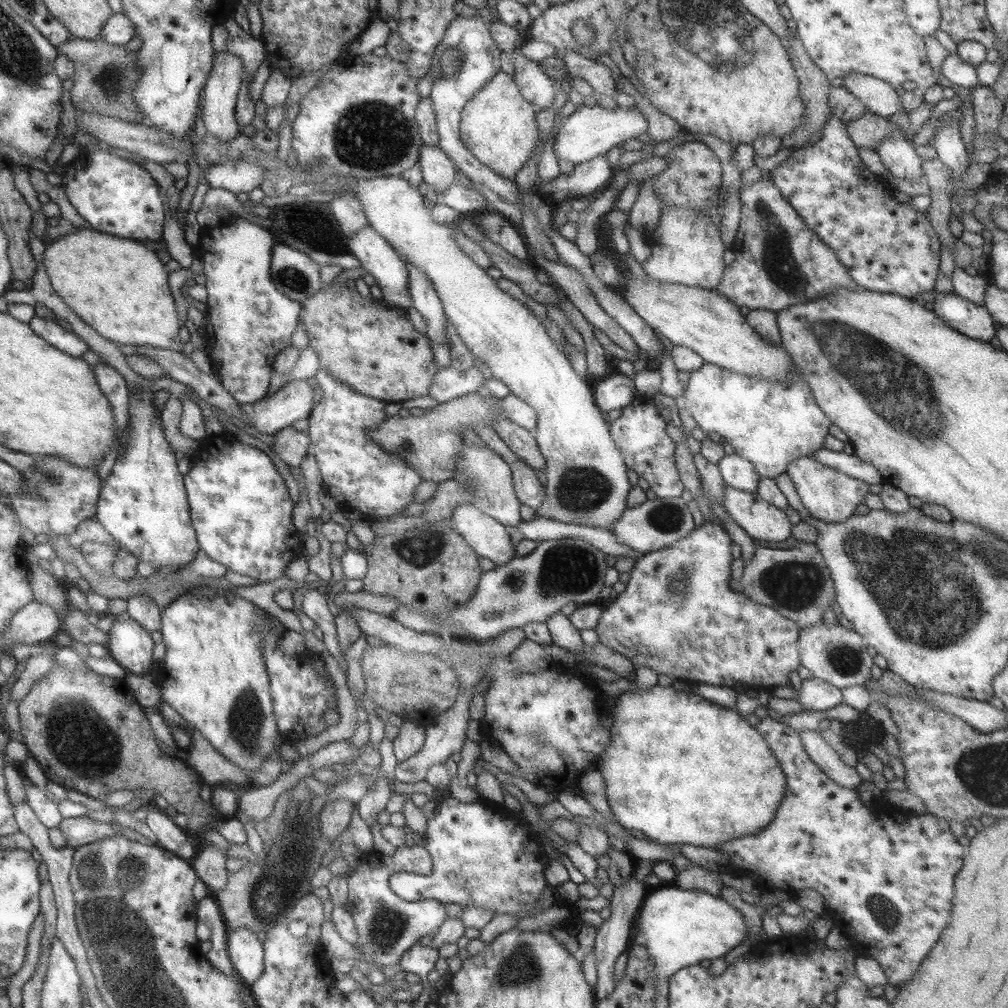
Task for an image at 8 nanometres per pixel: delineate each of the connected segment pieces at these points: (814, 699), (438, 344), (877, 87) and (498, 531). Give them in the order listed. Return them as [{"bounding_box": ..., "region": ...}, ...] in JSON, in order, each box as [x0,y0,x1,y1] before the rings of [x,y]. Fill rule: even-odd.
[{"bounding_box":[795,676,842,710],"region":[[[812,676],[801,681],[795,699],[807,710],[829,710],[842,703],[839,689]]]},{"bounding_box":[404,260,449,370],"region":[[[404,260],[409,277],[407,277],[407,288],[411,298],[411,307],[415,308],[426,323],[425,335],[429,337],[433,363],[436,370],[439,367],[449,367],[449,346],[445,342],[445,316],[441,301],[437,293],[431,287],[431,281],[423,271],[419,271],[408,260]]]},{"bounding_box":[842,73,902,119],"region":[[[849,73],[842,79],[842,87],[855,95],[855,98],[869,110],[868,113],[887,119],[895,112],[902,111],[901,98],[890,84],[859,73]]]},{"bounding_box":[449,504,518,566],"region":[[[472,504],[455,506],[449,518],[453,530],[463,537],[475,554],[493,561],[495,566],[503,566],[518,556],[506,528]]]}]

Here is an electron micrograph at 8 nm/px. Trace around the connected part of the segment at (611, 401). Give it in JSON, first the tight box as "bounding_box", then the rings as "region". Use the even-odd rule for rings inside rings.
{"bounding_box":[591,372,637,414],"region":[[[620,372],[591,384],[595,406],[603,414],[627,406],[637,395],[633,380]]]}

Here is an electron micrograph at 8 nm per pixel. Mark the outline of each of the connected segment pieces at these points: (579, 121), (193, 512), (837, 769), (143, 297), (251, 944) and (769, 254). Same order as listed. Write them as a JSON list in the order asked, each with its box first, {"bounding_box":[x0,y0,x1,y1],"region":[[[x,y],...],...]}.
[{"bounding_box":[551,104,648,165],"region":[[[582,104],[574,111],[560,124],[551,142],[557,160],[569,160],[573,165],[591,160],[595,156],[605,155],[610,148],[623,143],[624,140],[645,133],[648,126],[643,114],[635,107],[633,109],[621,107],[605,109],[597,104],[588,106]]]},{"bounding_box":[182,434,303,583],"region":[[[218,434],[200,440],[197,450],[191,455],[191,462],[191,469],[182,476],[182,482],[190,509],[191,527],[199,548],[208,558],[222,564],[225,570],[254,578],[257,583],[285,575],[291,560],[300,558],[303,545],[301,532],[292,526],[294,504],[289,499],[288,484],[284,484],[287,478],[279,475],[271,458],[259,448]]]},{"bounding_box":[797,729,862,788],"region":[[[799,729],[797,731],[801,745],[807,756],[817,764],[827,777],[829,777],[835,784],[847,788],[857,788],[862,780],[855,768],[845,765],[839,758],[837,752],[831,749],[824,741],[822,736],[816,731],[808,729]]]},{"bounding_box":[40,227,182,352],"region":[[[77,227],[77,231],[57,237],[54,240],[48,241],[43,251],[43,259],[40,261],[43,266],[44,272],[47,273],[47,278],[53,290],[57,293],[57,296],[63,300],[71,312],[75,312],[79,319],[83,320],[85,324],[95,329],[95,332],[106,338],[111,342],[117,342],[117,344],[131,344],[135,346],[149,345],[151,347],[157,347],[162,349],[169,349],[182,352],[181,340],[179,340],[179,330],[181,322],[178,319],[177,312],[175,310],[175,304],[171,292],[169,292],[169,286],[167,285],[168,272],[163,263],[159,261],[159,257],[156,255],[156,251],[152,251],[151,248],[145,246],[144,242],[136,241],[136,239],[126,239],[123,237],[116,237],[107,233],[99,231],[93,231],[92,229],[85,229],[83,227]]]},{"bounding_box":[227,927,263,986],"region":[[[241,927],[228,931],[227,953],[234,972],[250,986],[263,971],[263,948],[255,933]]]},{"bounding_box":[716,177,853,312],"region":[[[759,177],[753,183],[745,183],[740,188],[739,198],[741,216],[735,240],[729,248],[734,252],[735,260],[723,269],[723,275],[717,283],[716,291],[719,294],[738,307],[747,306],[751,310],[767,308],[777,312],[792,304],[803,304],[819,295],[827,295],[829,291],[833,291],[833,287],[853,289],[853,280],[835,257],[835,252],[827,248],[827,244],[823,244],[823,240],[799,218],[795,209],[783,199],[773,181]]]}]

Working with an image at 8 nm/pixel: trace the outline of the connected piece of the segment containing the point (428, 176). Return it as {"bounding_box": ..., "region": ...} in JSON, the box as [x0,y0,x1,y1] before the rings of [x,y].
{"bounding_box":[419,145,456,194],"region":[[[422,145],[419,151],[422,182],[435,194],[447,189],[456,179],[456,167],[438,146]]]}

